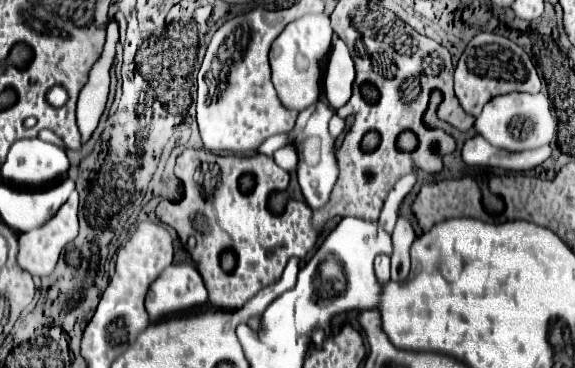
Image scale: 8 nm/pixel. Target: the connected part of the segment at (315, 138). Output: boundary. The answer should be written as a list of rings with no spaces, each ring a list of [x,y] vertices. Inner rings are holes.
[[[317,101],[315,105],[307,107],[305,111],[299,113],[295,129],[289,133],[289,139],[293,139],[297,153],[299,153],[299,165],[297,165],[297,179],[301,193],[305,197],[306,203],[312,208],[320,208],[329,200],[331,191],[337,181],[339,169],[337,169],[337,157],[335,157],[335,141],[329,137],[327,123],[335,115],[335,111],[325,105],[323,101]]]

